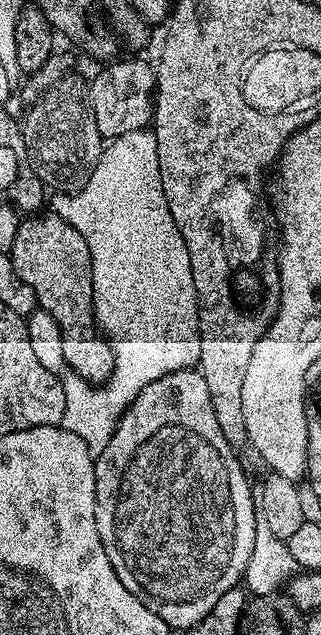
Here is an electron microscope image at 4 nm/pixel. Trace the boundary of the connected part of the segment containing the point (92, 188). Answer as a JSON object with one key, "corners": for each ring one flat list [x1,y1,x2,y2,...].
{"corners":[[142,128,141,130,133,130,129,134,121,134,116,140,110,141,104,147,102,154,99,155,97,166,93,170,93,174,74,194,55,194,49,200,50,211,56,216,60,216,65,222,69,222,69,226,73,226,73,230,77,230,81,234,81,238,85,238,85,242,89,246,89,254,91,255,91,269,93,270,93,302,95,303,95,322,101,329,102,335,111,344,111,348,115,351,115,369,107,383,102,386,92,386,87,383,85,378,81,378,76,372,68,371,62,377,63,389,65,390,65,414,63,415,62,427,68,428,73,434,77,434,77,438,81,438,81,442,85,442,85,446,89,446,89,450,93,454,98,454,101,450,105,450,105,446,109,446,109,438,113,438,115,428,119,424,119,420,123,417,123,411,135,401,137,394,141,394,141,390,146,384,157,382,157,378,161,378,165,374,173,372,185,372,194,369,199,362,201,354,201,338,199,337,199,295,193,286,193,270,189,266,189,250,185,246,185,238,181,238,181,230,177,230,177,222,173,222,173,214,169,214,169,206,165,202,165,194,161,186,161,170,157,162,157,138,154,131]]}

